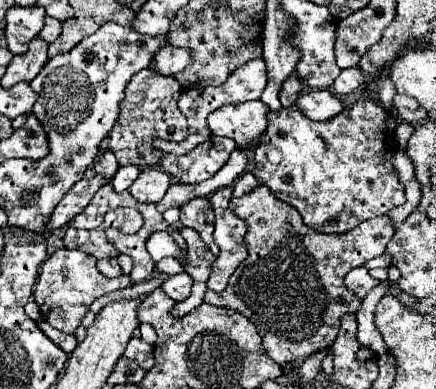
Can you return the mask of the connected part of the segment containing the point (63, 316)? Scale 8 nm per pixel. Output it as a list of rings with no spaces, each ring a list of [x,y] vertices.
[[[61,249],[55,251],[41,267],[35,289],[33,289],[33,297],[35,303],[39,305],[43,317],[59,331],[63,333],[75,333],[75,329],[81,325],[81,319],[85,317],[85,313],[89,311],[89,305],[97,299],[103,297],[111,291],[117,289],[125,289],[131,287],[131,279],[129,275],[121,275],[117,279],[109,279],[105,275],[101,275],[101,271],[95,267],[95,257],[75,249]]]

